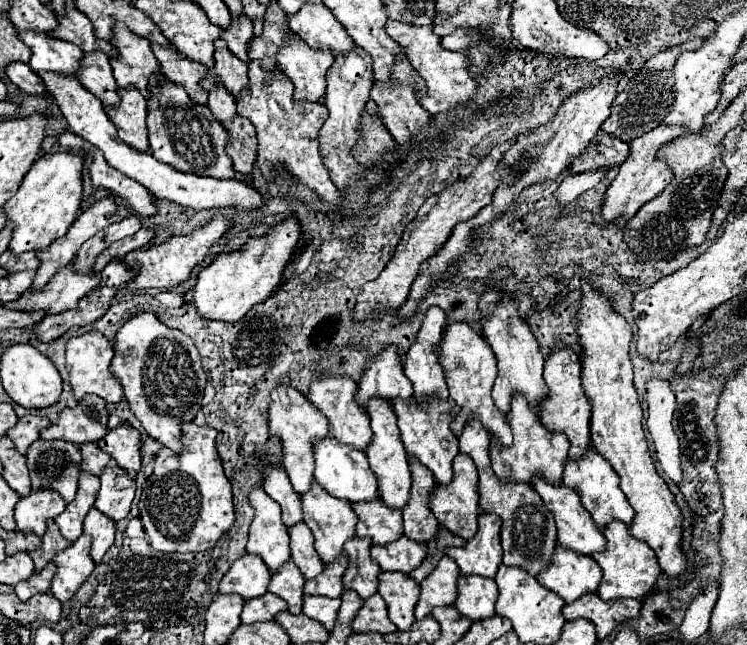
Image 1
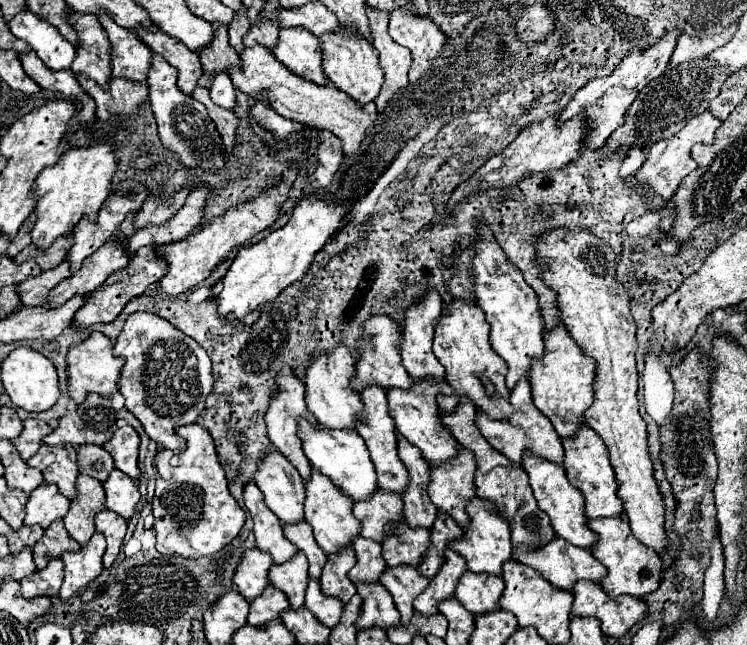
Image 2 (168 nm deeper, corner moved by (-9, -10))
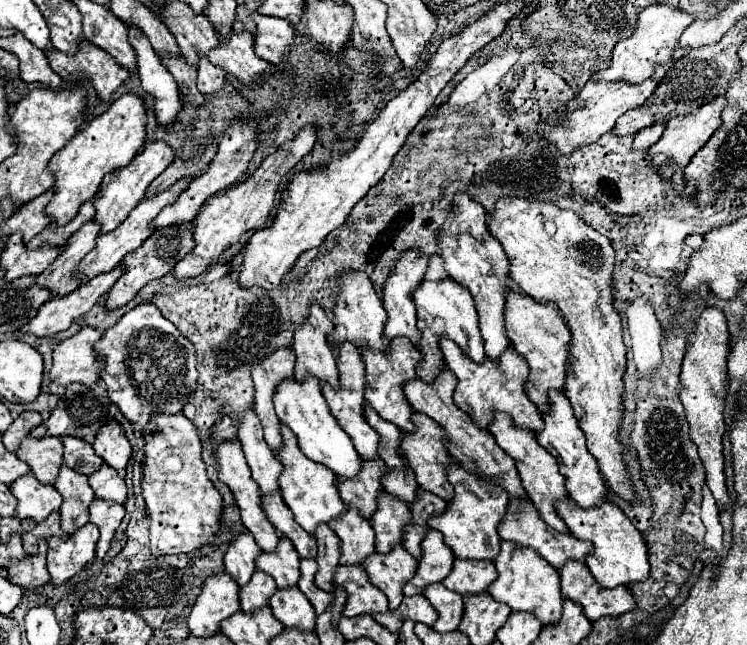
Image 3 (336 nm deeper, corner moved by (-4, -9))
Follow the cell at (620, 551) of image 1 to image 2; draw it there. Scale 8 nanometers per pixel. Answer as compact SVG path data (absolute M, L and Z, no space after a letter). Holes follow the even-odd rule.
M597 518L597 520L589 520L589 528L599 534L599 542L591 550L591 554L607 568L607 576L601 580L601 586L609 598L617 598L621 594L627 594L633 598L645 598L647 594L659 588L661 558L633 536L627 520Z

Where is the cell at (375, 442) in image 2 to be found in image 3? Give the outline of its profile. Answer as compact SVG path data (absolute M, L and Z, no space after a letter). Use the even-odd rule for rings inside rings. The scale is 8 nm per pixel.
M344 343L338 347L338 379L340 379L340 387L334 389L330 385L322 385L322 395L330 407L330 413L338 419L338 425L350 435L350 439L354 439L354 449L358 451L358 455L362 459L378 459L376 447L378 447L378 435L374 435L374 429L368 427L366 419L364 419L364 387L366 387L366 377L364 377L364 365L360 359L358 349L352 343Z

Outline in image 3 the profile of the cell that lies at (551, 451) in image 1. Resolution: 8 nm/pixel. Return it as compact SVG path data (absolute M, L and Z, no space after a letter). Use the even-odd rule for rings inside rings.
M440 339L440 347L442 347L444 359L446 359L446 367L452 369L458 377L458 385L456 385L456 391L454 391L454 403L464 413L468 413L470 419L474 423L478 423L478 427L486 429L492 421L494 411L510 413L510 417L514 419L514 423L518 427L528 427L532 431L540 431L544 427L542 415L538 413L536 405L528 399L528 395L524 391L528 365L514 351L512 345L510 345L510 351L506 351L506 355L502 355L502 359L498 359L498 363L490 361L488 357L484 359L484 363L474 363L470 357L466 357L462 353L462 349L452 339Z

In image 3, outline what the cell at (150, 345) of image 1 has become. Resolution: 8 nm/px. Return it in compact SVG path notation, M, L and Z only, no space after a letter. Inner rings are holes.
M152 303L136 305L116 325L106 329L100 341L94 343L94 351L98 351L98 361L104 363L100 379L106 383L110 401L120 407L120 411L130 423L142 429L150 425L150 415L154 413L180 413L184 403L188 403L190 395L196 389L198 371L196 371L194 347Z

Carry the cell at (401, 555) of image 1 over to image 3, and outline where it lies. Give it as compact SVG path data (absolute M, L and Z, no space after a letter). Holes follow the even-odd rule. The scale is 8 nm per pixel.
M382 491L382 499L378 499L378 511L374 511L374 519L370 519L376 533L376 551L388 553L396 543L400 543L408 521L408 503Z

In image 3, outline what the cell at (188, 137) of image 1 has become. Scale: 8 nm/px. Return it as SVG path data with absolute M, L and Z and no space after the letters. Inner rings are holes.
M128 27L128 41L136 51L136 65L142 81L142 89L154 95L156 119L162 127L170 127L182 109L180 91L166 67L162 65L156 51L150 47L150 41L138 31L138 27Z

